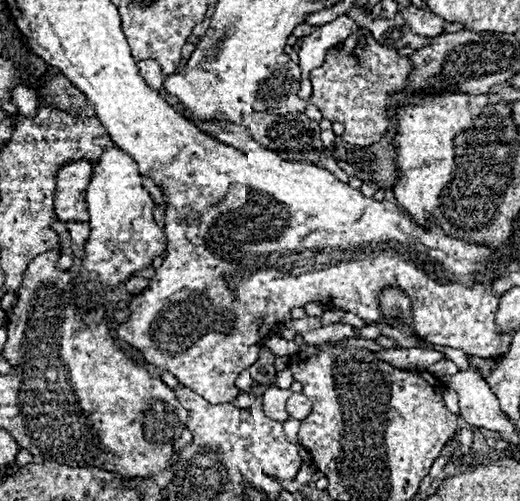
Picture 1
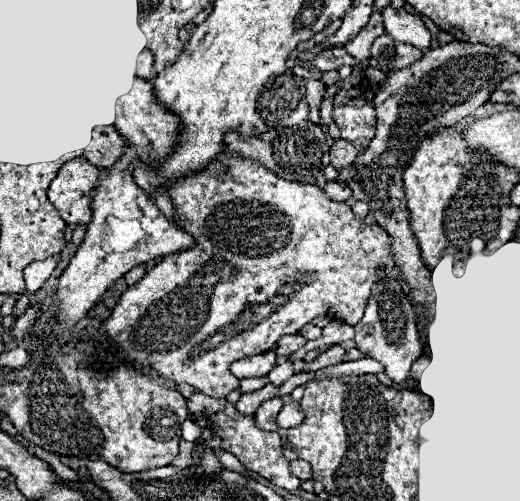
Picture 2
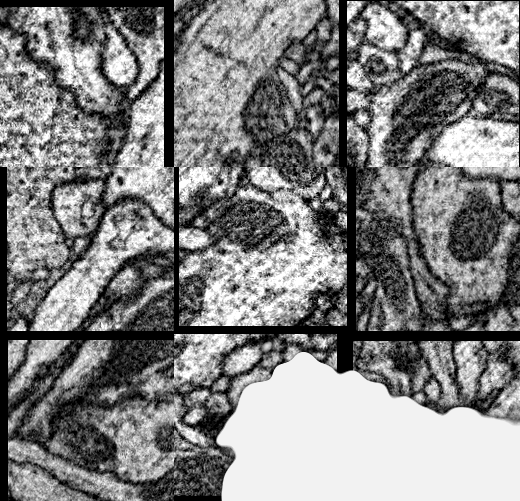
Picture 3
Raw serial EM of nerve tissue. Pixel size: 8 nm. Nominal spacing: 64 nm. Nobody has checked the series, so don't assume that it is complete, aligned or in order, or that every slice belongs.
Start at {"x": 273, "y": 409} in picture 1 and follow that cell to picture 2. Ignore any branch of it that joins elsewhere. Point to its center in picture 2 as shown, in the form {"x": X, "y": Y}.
{"x": 266, "y": 415}

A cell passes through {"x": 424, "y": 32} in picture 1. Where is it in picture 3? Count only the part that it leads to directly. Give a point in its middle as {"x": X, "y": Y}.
{"x": 387, "y": 30}

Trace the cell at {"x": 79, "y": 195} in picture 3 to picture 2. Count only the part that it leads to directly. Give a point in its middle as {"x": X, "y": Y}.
{"x": 70, "y": 192}

